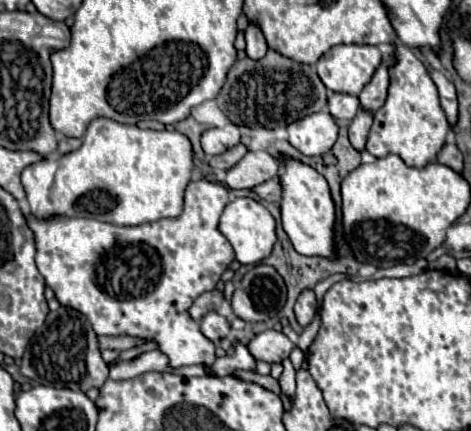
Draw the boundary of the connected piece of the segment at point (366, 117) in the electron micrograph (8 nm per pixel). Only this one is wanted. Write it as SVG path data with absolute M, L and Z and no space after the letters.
M360 108L358 114L354 116L354 120L350 122L348 136L350 136L352 146L354 146L356 150L360 150L360 152L362 152L364 146L366 146L366 134L368 134L368 130L370 130L370 126L372 126L372 116L374 116L374 112Z

